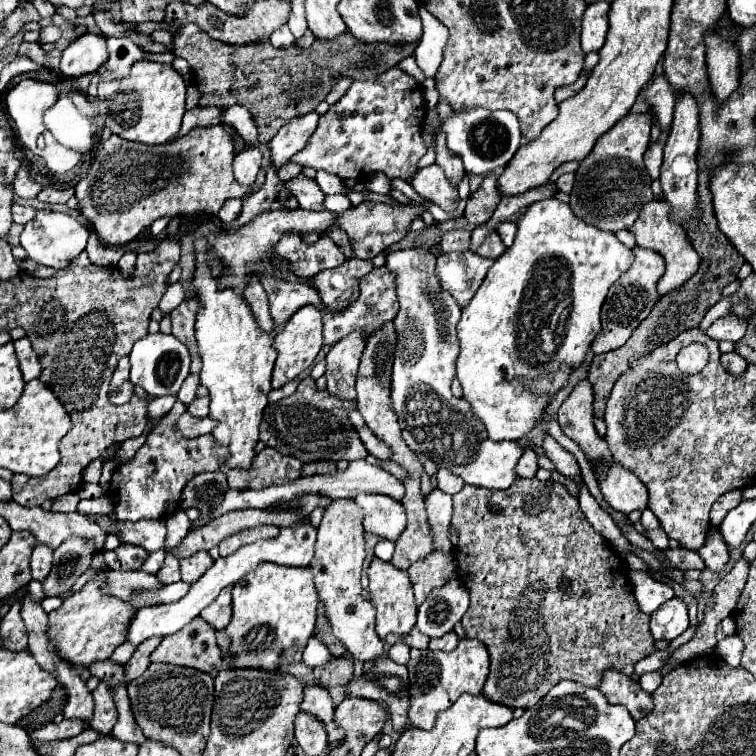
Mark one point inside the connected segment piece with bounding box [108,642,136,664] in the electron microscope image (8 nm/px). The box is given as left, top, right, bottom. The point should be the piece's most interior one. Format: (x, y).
(124, 651)

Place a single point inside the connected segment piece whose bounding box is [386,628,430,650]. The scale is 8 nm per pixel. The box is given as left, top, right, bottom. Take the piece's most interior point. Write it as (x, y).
(415, 639)

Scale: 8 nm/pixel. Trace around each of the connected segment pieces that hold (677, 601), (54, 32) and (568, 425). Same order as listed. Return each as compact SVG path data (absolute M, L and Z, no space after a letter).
M672 598L650 616L650 634L654 640L672 642L688 628L688 608L682 598Z
M46 26L46 28L40 28L40 44L46 44L46 42L56 42L60 38L62 30L56 28L56 26Z
M582 380L570 396L562 402L558 410L558 422L562 432L574 440L584 452L586 460L590 460L590 468L594 474L604 474L610 466L612 454L606 446L606 440L594 428L592 414L592 386L588 380Z

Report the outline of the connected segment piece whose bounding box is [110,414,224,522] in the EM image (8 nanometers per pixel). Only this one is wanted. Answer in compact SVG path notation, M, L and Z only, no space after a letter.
M168 414L164 422L152 428L146 444L134 454L134 458L114 470L110 492L116 496L114 514L118 520L138 522L142 518L162 518L172 514L178 510L180 492L188 478L192 478L196 472L220 470L220 456L224 456L224 448L216 448L216 442L210 434L192 440L176 436L176 430L172 428L174 422L176 418Z

